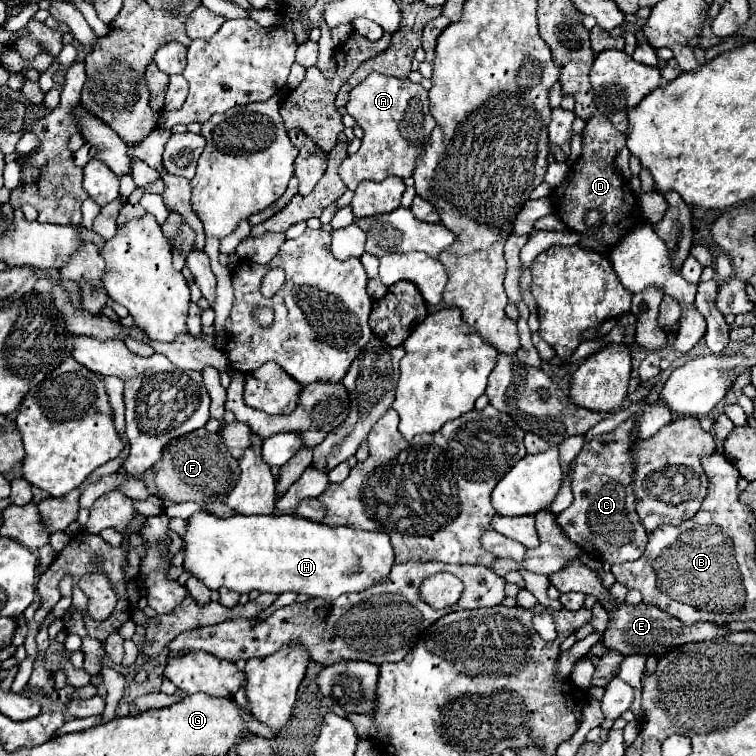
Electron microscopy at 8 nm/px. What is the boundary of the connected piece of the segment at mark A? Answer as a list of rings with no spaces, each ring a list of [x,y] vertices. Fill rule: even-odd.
[[[377,72],[369,74],[369,78],[351,90],[351,98],[345,108],[347,114],[351,114],[363,128],[365,136],[361,140],[361,148],[347,156],[339,166],[339,176],[349,190],[355,190],[361,180],[381,182],[387,176],[411,176],[415,160],[435,128],[427,100],[427,90],[421,84],[415,84],[409,78],[391,78]]]

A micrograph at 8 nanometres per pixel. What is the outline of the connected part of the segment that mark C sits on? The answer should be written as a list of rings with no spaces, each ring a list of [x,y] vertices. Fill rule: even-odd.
[[[661,402],[645,404],[641,412],[627,418],[621,426],[607,434],[599,434],[593,440],[585,442],[577,458],[573,460],[573,504],[557,516],[559,526],[563,526],[565,534],[581,546],[591,556],[597,556],[601,562],[623,564],[641,558],[647,542],[647,532],[639,522],[635,512],[635,494],[631,490],[631,474],[633,462],[629,458],[629,448],[633,440],[651,438],[661,426],[673,420],[671,410]]]

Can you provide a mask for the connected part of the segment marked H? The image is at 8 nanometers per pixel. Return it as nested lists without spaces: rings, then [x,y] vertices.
[[[195,512],[185,522],[187,522],[187,530],[181,536],[181,540],[183,540],[183,570],[189,572],[191,576],[195,576],[197,580],[201,580],[209,590],[219,590],[221,586],[227,586],[229,590],[235,590],[239,594],[249,594],[251,590],[273,592],[273,594],[297,592],[297,594],[307,594],[311,598],[319,596],[319,598],[325,598],[327,602],[333,602],[335,598],[339,598],[345,592],[361,592],[361,590],[373,586],[375,582],[385,578],[393,566],[393,548],[391,548],[389,536],[385,532],[365,532],[365,530],[353,530],[353,528],[345,528],[345,526],[331,528],[327,524],[311,522],[311,520],[305,520],[301,516],[243,516],[243,514],[233,514],[231,518],[215,518],[209,512]]]

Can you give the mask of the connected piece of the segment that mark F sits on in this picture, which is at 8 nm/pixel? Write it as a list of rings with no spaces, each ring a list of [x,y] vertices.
[[[199,428],[195,432],[171,440],[163,448],[161,460],[143,474],[143,482],[149,494],[155,494],[171,502],[193,500],[199,502],[201,506],[209,506],[215,500],[223,502],[237,484],[237,478],[239,478],[239,460],[233,458],[229,450],[225,450],[225,444],[221,442],[219,434],[207,432],[205,428]]]

